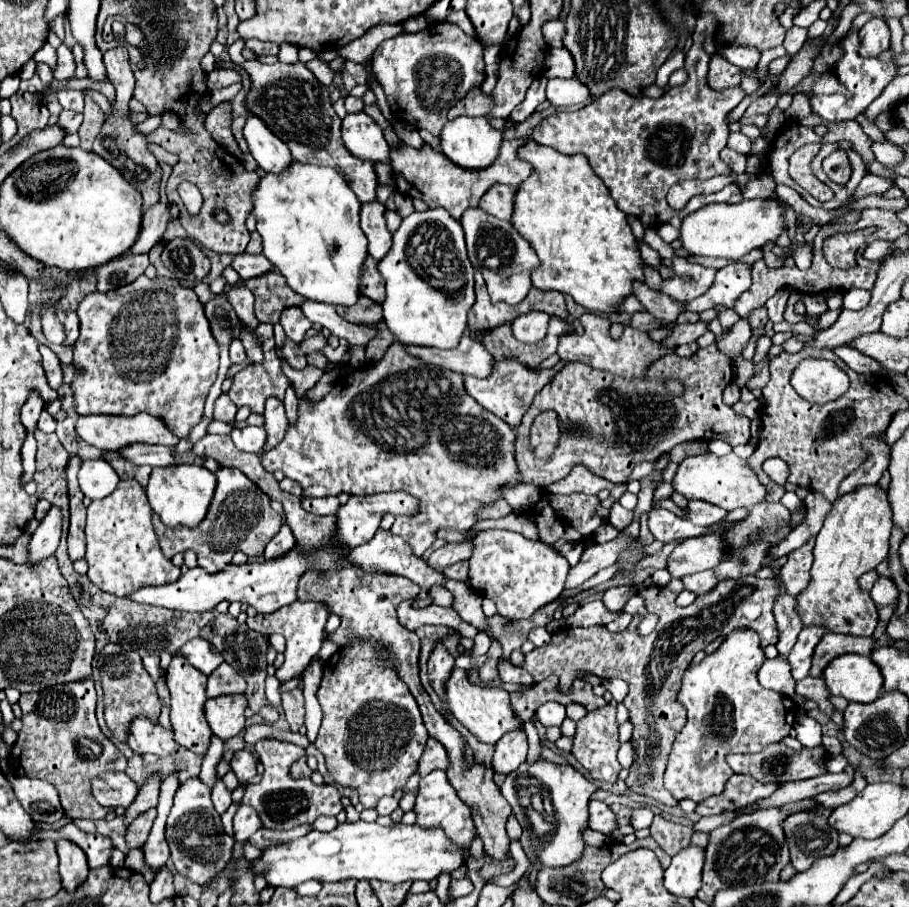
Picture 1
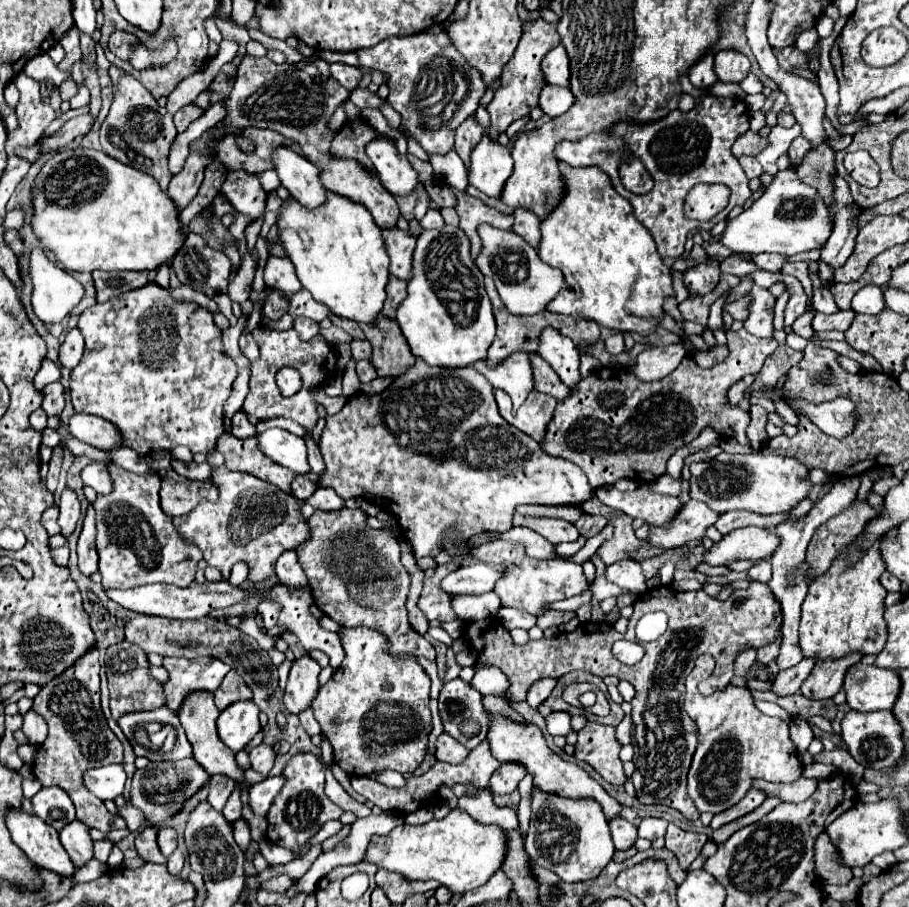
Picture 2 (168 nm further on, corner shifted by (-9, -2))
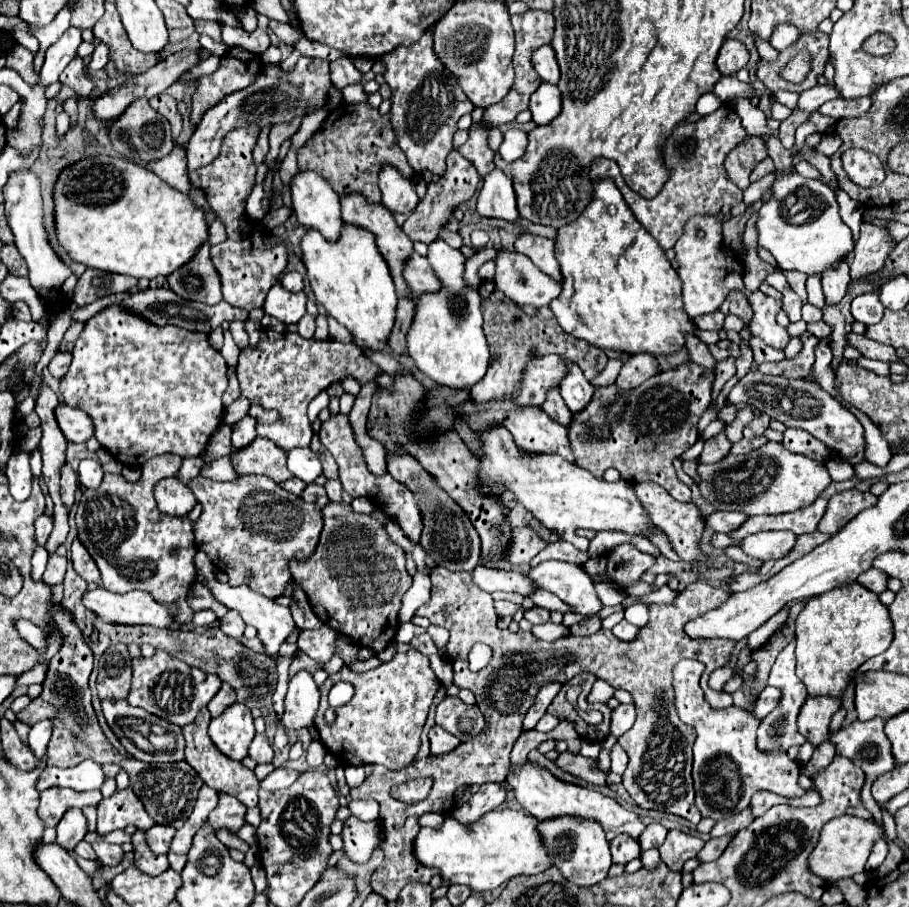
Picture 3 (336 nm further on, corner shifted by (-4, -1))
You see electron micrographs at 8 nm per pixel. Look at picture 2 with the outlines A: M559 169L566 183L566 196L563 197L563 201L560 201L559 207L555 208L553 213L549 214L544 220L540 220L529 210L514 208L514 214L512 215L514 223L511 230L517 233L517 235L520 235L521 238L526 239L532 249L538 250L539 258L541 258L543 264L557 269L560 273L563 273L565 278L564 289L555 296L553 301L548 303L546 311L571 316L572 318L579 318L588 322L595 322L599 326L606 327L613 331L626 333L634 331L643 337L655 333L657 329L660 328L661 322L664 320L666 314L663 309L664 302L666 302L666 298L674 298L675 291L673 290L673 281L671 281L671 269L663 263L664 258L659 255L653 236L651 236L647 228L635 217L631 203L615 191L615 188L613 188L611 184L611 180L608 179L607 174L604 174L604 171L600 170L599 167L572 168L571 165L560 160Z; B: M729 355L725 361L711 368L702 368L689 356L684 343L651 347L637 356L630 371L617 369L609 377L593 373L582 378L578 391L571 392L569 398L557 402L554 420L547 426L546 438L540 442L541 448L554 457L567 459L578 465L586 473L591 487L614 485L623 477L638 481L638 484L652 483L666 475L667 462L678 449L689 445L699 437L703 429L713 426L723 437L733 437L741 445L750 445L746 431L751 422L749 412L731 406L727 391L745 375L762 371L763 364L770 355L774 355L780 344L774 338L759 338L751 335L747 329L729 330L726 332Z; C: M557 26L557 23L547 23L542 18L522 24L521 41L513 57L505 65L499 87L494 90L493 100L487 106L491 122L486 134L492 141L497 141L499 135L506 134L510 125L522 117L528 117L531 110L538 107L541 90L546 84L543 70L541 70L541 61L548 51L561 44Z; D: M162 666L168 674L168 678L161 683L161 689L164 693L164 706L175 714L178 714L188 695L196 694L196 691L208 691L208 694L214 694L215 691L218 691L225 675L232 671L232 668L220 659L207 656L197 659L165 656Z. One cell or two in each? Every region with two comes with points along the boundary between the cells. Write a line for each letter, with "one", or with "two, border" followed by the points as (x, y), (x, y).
A: two, border (540, 220), (541, 242), (538, 250)
B: two, border (687, 353), (678, 365), (662, 378), (645, 382), (629, 373)
C: one
D: one

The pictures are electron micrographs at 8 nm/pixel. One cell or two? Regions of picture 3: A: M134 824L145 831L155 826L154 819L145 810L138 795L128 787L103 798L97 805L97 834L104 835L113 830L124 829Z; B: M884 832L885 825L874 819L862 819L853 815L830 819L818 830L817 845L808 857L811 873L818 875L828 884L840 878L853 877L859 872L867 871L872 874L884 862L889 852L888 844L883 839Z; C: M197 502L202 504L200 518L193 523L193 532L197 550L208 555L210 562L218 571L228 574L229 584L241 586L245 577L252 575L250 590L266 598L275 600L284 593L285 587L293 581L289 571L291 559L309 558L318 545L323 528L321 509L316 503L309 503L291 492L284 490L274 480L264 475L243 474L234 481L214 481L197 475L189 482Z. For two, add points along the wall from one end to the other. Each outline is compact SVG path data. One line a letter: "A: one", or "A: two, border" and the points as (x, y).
A: one
B: two, border (883, 839), (879, 839), (873, 845), (864, 864), (865, 870)
C: one

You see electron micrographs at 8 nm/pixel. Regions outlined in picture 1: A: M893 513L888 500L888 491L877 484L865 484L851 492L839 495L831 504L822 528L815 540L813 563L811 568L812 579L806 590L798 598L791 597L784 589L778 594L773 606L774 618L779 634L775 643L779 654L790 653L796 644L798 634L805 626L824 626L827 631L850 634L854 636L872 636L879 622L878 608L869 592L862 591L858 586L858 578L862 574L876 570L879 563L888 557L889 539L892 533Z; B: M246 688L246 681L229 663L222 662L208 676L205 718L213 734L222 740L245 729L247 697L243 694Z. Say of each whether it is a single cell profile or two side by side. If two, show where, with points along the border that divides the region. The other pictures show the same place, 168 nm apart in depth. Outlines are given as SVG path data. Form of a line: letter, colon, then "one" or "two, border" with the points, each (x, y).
A: two, border (796, 598), (795, 605), (801, 615), (801, 623), (804, 626)
B: two, border (242, 694), (219, 694), (209, 698)

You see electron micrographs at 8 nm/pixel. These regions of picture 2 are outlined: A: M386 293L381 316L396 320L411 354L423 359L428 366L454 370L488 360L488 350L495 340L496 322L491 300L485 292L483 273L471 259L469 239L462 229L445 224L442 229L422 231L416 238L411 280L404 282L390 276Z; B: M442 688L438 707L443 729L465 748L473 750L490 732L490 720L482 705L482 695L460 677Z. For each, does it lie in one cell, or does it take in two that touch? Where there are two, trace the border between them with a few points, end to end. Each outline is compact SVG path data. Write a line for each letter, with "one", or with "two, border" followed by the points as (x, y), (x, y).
A: two, border (407, 282), (407, 294), (396, 309), (396, 319)
B: one

